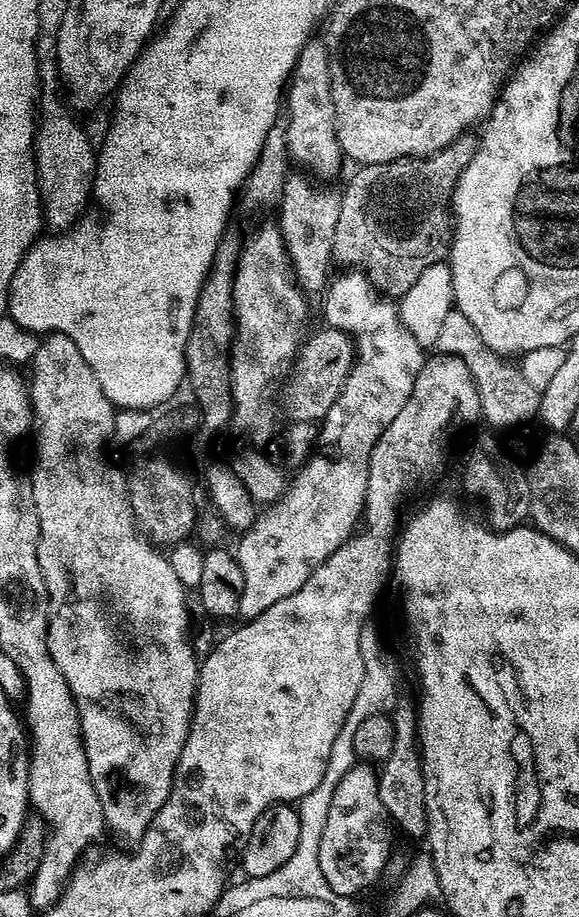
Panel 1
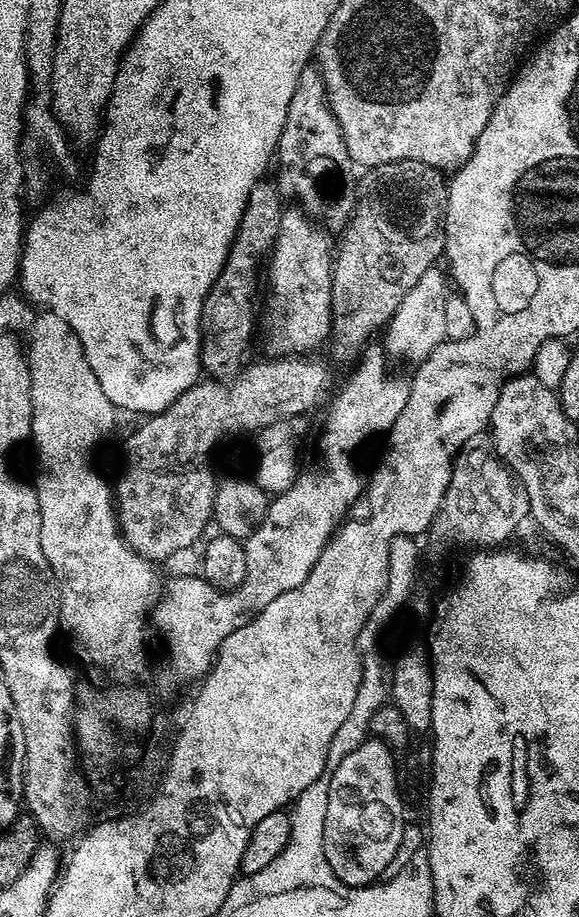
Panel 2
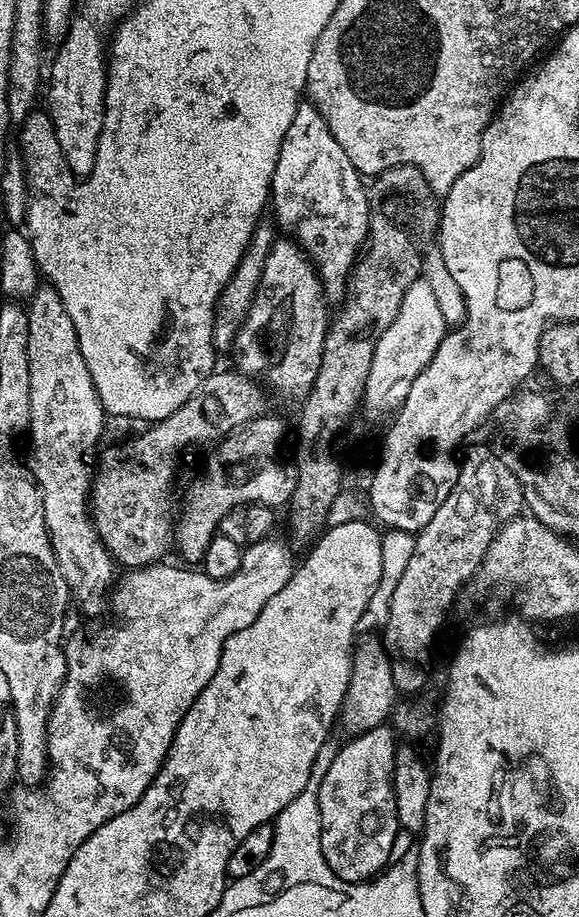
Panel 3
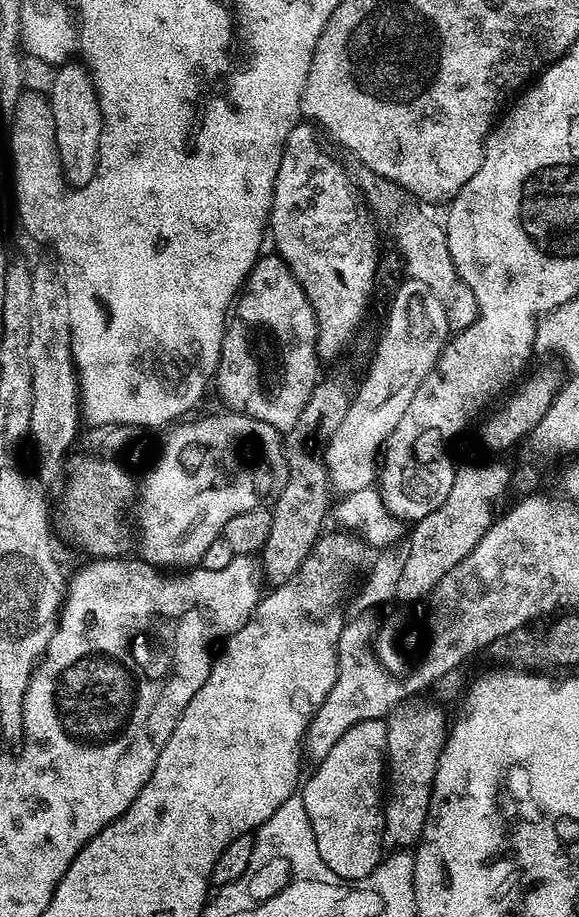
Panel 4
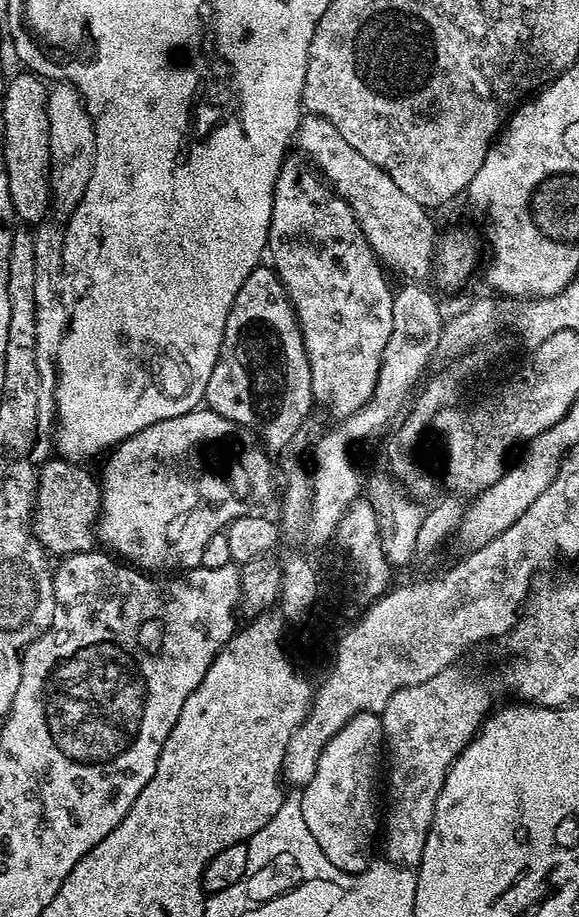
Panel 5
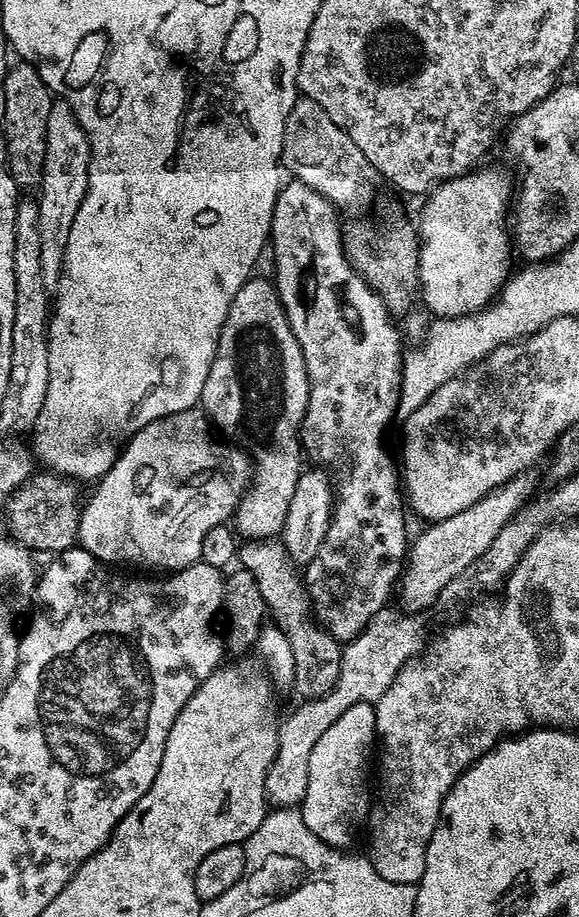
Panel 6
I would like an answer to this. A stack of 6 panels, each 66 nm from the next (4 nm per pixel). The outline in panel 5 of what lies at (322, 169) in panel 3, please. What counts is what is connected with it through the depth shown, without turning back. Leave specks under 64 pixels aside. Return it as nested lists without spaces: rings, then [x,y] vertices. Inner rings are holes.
[[[285,155],[284,165],[274,186],[274,198],[272,199],[272,213],[270,214],[270,230],[268,231],[267,255],[272,256],[270,261],[276,277],[282,282],[282,286],[288,295],[288,301],[292,303],[292,309],[296,312],[296,321],[302,330],[302,342],[306,346],[306,358],[310,358],[310,382],[312,383],[312,399],[317,405],[320,404],[329,412],[332,418],[343,418],[357,412],[364,403],[374,394],[374,386],[378,382],[382,354],[386,350],[386,342],[390,338],[390,330],[394,324],[392,314],[392,297],[394,295],[393,285],[388,285],[384,277],[385,269],[381,267],[372,253],[372,247],[368,245],[368,239],[362,234],[358,226],[358,218],[354,218],[354,210],[350,210],[348,203],[337,194],[332,185],[327,183],[323,176],[316,171],[315,167],[303,155]]]

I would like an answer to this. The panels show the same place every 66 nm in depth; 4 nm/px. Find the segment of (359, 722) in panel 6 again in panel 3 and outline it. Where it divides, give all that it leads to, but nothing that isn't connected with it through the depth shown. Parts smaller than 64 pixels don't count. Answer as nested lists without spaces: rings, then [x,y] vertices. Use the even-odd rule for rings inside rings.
[[[387,723],[380,724],[365,732],[355,733],[348,741],[344,740],[337,757],[322,778],[318,790],[317,804],[321,811],[320,845],[322,854],[330,870],[338,878],[351,884],[371,880],[384,871],[393,859],[392,847],[396,844],[396,835],[401,835],[400,819],[396,813],[396,789],[392,783],[392,771],[396,768],[397,737]]]

